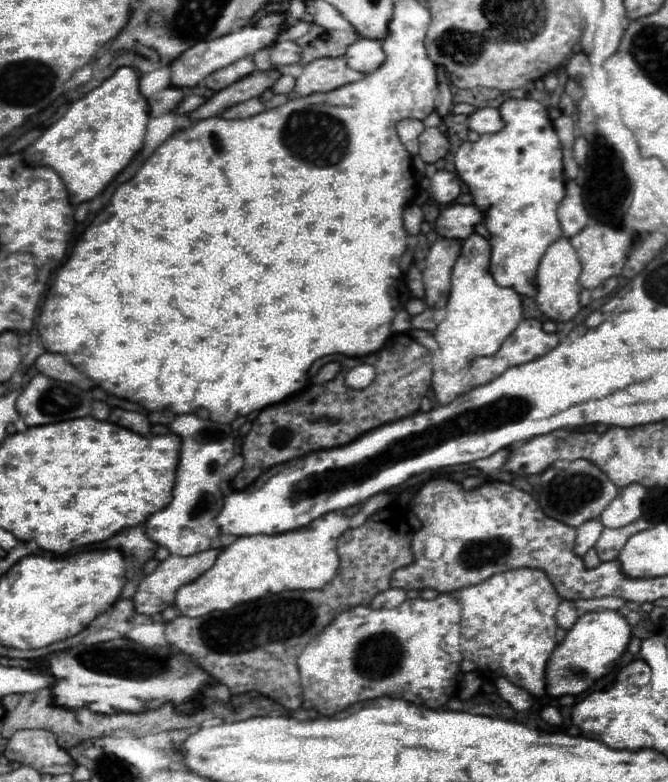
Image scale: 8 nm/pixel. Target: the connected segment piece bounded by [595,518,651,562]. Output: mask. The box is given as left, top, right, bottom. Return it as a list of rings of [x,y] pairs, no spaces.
[[[639,518],[639,520],[641,520],[641,524],[639,522],[633,522],[633,524],[625,526],[625,528],[605,528],[601,532],[601,536],[599,536],[597,544],[595,544],[595,550],[597,550],[597,554],[599,554],[599,558],[603,562],[617,558],[617,554],[623,548],[627,536],[631,536],[631,534],[635,534],[635,532],[645,530],[645,528],[651,526],[645,518]]]

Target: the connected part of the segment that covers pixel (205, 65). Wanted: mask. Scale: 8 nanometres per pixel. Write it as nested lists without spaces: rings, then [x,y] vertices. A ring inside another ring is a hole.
[[[271,12],[267,16],[263,16],[261,20],[257,20],[255,24],[249,24],[249,26],[243,26],[235,32],[229,32],[221,38],[215,38],[215,40],[205,40],[205,42],[199,42],[195,44],[193,48],[185,50],[177,60],[171,62],[171,74],[173,74],[173,86],[179,86],[179,88],[191,88],[191,86],[197,86],[203,78],[207,78],[211,72],[219,70],[219,68],[225,68],[245,56],[253,56],[255,52],[275,44],[283,32],[283,26],[285,26],[285,14],[279,14],[279,12]]]

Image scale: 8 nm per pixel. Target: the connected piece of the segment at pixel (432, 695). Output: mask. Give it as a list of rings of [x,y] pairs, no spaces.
[[[439,594],[435,600],[405,600],[391,610],[375,610],[371,606],[355,606],[341,612],[321,634],[317,634],[297,658],[303,708],[317,710],[320,716],[333,716],[361,700],[377,696],[397,696],[413,704],[441,708],[455,686],[455,676],[461,666],[461,604],[453,594]]]

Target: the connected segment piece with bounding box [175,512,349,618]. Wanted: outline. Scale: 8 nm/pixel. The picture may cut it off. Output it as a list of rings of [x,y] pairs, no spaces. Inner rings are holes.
[[[329,512],[309,524],[309,528],[299,528],[297,532],[237,538],[217,554],[213,568],[209,568],[195,582],[179,588],[175,604],[181,614],[197,618],[209,612],[231,610],[237,604],[259,600],[267,594],[323,588],[337,572],[337,538],[347,528],[347,516],[341,512]]]

